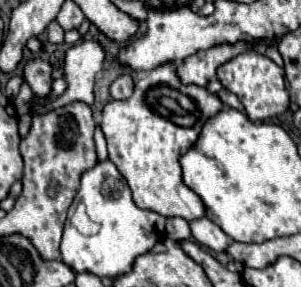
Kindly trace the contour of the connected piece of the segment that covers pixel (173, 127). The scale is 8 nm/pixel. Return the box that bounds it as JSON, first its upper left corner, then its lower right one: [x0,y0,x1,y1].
[101,64,223,222]

